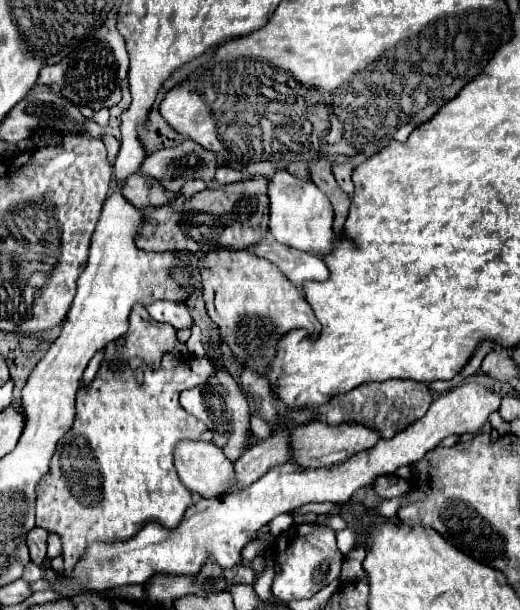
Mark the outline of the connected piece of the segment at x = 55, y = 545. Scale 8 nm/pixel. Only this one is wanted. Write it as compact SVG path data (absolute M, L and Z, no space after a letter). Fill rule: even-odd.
M49 533L47 543L47 557L43 566L45 566L45 568L51 568L51 566L49 566L49 562L51 562L54 557L62 553L62 544L59 536L54 533Z

